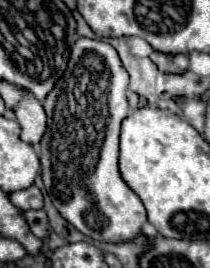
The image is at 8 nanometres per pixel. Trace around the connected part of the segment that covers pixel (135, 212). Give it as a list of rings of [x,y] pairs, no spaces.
[[[78,39],[72,47],[66,73],[46,95],[42,107],[48,115],[48,127],[38,145],[42,179],[54,207],[60,215],[90,239],[104,243],[128,243],[142,235],[142,225],[148,221],[146,207],[140,197],[122,181],[118,171],[118,137],[120,123],[128,115],[128,73],[124,71],[116,49],[106,41]]]

